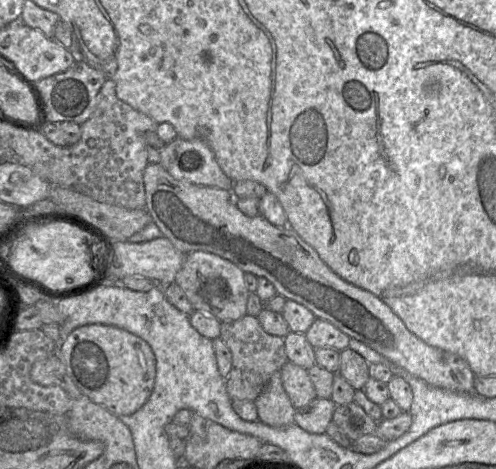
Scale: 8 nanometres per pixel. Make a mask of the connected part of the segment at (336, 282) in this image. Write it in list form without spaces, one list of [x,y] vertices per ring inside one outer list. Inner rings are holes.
[[[148,163],[143,173],[146,206],[153,222],[162,236],[168,238],[182,253],[204,251],[218,255],[236,264],[244,273],[264,277],[273,284],[278,294],[293,300],[317,318],[325,320],[371,349],[375,350],[394,364],[402,367],[412,376],[424,380],[431,386],[460,393],[474,393],[474,378],[469,364],[457,354],[430,346],[411,333],[392,309],[374,294],[359,288],[339,277],[320,258],[316,250],[305,242],[289,226],[278,227],[264,216],[249,217],[236,206],[231,190],[197,185],[172,177],[159,163]]]

